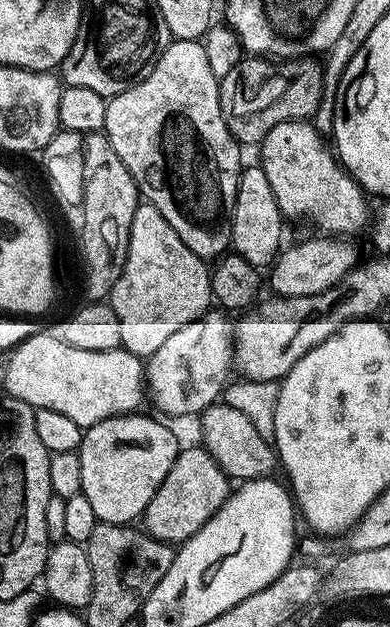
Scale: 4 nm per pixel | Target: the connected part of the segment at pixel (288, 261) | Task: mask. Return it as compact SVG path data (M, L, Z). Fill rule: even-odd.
M317 236L321 238L309 238L298 246L286 245L278 253L271 269L267 274L267 286L273 289L277 296L294 298L295 296L315 296L332 286L338 286L358 265L357 250L349 240L334 240L329 236Z

